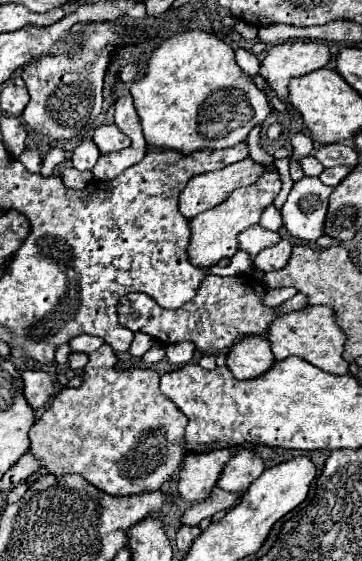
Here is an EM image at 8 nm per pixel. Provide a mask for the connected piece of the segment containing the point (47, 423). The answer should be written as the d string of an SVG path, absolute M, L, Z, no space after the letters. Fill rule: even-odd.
M108 343L88 355L82 385L78 389L62 389L50 401L50 407L32 425L30 453L52 475L82 475L90 485L112 497L128 497L158 491L160 485L180 467L184 459L184 427L186 415L160 393L160 375L152 369L118 369L118 359Z

